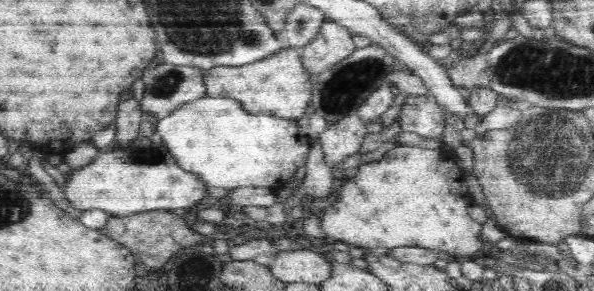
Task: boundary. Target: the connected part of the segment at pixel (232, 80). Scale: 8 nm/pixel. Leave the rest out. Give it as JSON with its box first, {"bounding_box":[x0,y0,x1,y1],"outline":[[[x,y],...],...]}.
{"bounding_box":[202,45,313,120],"outline":[[[290,45],[265,59],[239,67],[217,66],[204,70],[202,75],[207,96],[236,99],[242,103],[245,111],[253,115],[269,113],[281,119],[292,120],[305,115],[305,108],[312,96],[313,82],[310,82],[309,78],[310,75],[303,67],[301,55]]]}

